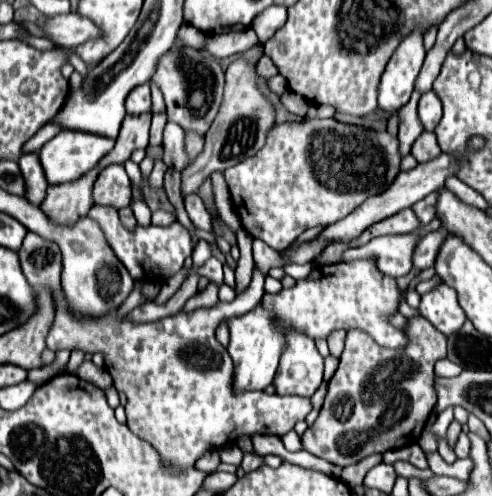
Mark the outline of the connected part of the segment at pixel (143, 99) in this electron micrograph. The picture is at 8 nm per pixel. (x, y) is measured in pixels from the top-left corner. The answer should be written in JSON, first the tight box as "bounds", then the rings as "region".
{"bounds":[126,84,150,114],"region":[[[140,84],[136,86],[128,98],[126,98],[126,112],[128,114],[142,114],[142,112],[150,112],[150,84]]]}

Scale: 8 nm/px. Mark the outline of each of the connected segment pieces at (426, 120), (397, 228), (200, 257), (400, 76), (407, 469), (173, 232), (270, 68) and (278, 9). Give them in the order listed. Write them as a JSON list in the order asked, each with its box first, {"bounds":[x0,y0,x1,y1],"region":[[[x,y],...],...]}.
[{"bounds":[418,90,442,132],"region":[[[432,90],[422,94],[422,98],[418,102],[418,114],[420,114],[420,120],[426,130],[432,132],[438,126],[438,122],[442,118],[442,102]]]},{"bounds":[352,208,420,246],"region":[[[406,208],[404,212],[398,212],[396,216],[388,218],[388,220],[382,220],[380,224],[374,224],[370,228],[366,228],[354,242],[352,246],[362,246],[362,244],[368,244],[368,240],[376,238],[376,236],[396,236],[396,234],[410,234],[410,232],[416,232],[420,228],[420,220],[416,218],[416,214]]]},{"bounds":[192,240,212,268],"region":[[[200,240],[200,242],[198,242],[198,246],[196,246],[196,250],[194,250],[194,254],[192,254],[194,266],[196,266],[196,268],[198,268],[198,266],[202,266],[210,256],[212,256],[212,254],[210,254],[210,244],[208,244],[206,240]]]},{"bounds":[378,32,426,114],"region":[[[412,32],[408,38],[400,42],[380,80],[378,88],[380,110],[392,114],[410,100],[424,56],[426,52],[422,44],[422,32]]]},{"bounds":[394,462,432,480],"region":[[[396,462],[396,464],[394,464],[394,470],[396,470],[398,476],[402,476],[402,478],[406,478],[406,480],[410,480],[410,478],[426,480],[426,478],[432,476],[430,470],[418,470],[416,466],[412,466],[412,464],[408,464],[408,462]]]},{"bounds":[88,206,192,280],"region":[[[92,206],[88,216],[94,218],[102,226],[102,230],[104,230],[112,250],[116,252],[120,262],[128,268],[128,272],[136,280],[150,280],[150,274],[152,274],[154,280],[158,280],[162,276],[170,278],[170,276],[174,276],[182,268],[184,258],[188,258],[192,254],[190,234],[188,234],[188,230],[180,222],[174,222],[170,226],[148,226],[148,228],[136,226],[136,230],[130,232],[130,230],[126,230],[120,224],[118,212],[114,208]]]},{"bounds":[256,54,278,78],"region":[[[262,54],[260,60],[256,62],[256,72],[258,72],[258,76],[262,76],[262,78],[270,78],[270,76],[276,76],[276,74],[278,74],[276,66],[272,64],[272,60],[270,60],[266,54]]]},{"bounds":[252,6,284,44],"region":[[[270,6],[268,10],[264,10],[254,22],[252,28],[258,34],[258,40],[264,44],[268,38],[272,38],[276,34],[276,30],[284,24],[284,8],[282,6]]]}]

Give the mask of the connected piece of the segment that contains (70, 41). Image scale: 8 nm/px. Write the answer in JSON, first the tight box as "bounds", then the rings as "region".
{"bounds":[44,12,102,50],"region":[[[74,12],[56,16],[56,18],[48,18],[44,32],[52,38],[52,42],[56,46],[64,46],[64,48],[72,48],[72,50],[78,44],[84,44],[86,40],[102,36],[100,28],[92,20],[88,20],[80,14],[74,14]]]}

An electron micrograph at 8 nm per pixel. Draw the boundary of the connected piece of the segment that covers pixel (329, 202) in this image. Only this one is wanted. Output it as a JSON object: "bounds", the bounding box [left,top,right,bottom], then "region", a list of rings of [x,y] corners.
{"bounds":[224,118,398,250],"region":[[[328,118],[270,128],[260,152],[228,168],[224,176],[242,228],[270,248],[286,250],[304,230],[348,216],[368,196],[388,188],[398,172],[398,138]]]}

